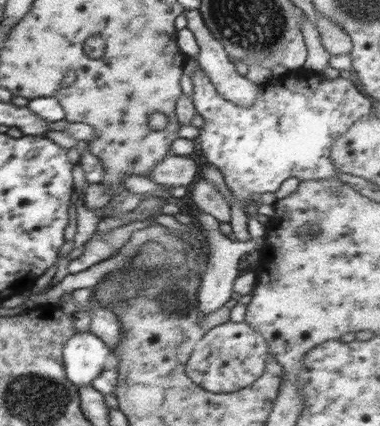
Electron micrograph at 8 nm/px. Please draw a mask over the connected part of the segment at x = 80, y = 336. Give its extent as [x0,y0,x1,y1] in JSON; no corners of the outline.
[62,332,111,387]

